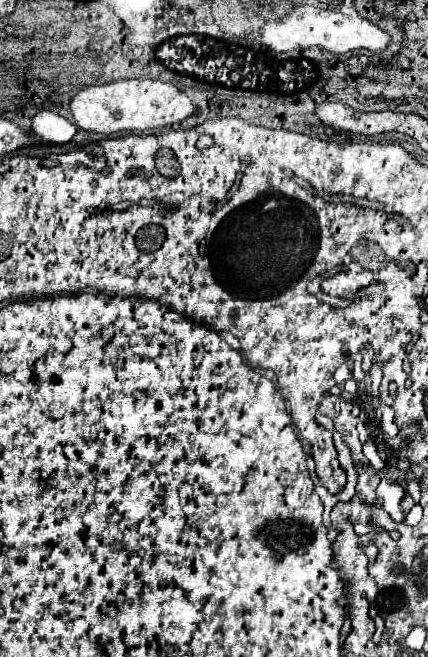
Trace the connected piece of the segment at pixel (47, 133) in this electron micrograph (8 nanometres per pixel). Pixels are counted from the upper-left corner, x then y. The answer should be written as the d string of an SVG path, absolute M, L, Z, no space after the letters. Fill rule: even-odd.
M42 109L32 117L32 133L48 143L68 143L76 135L76 125L50 109Z

